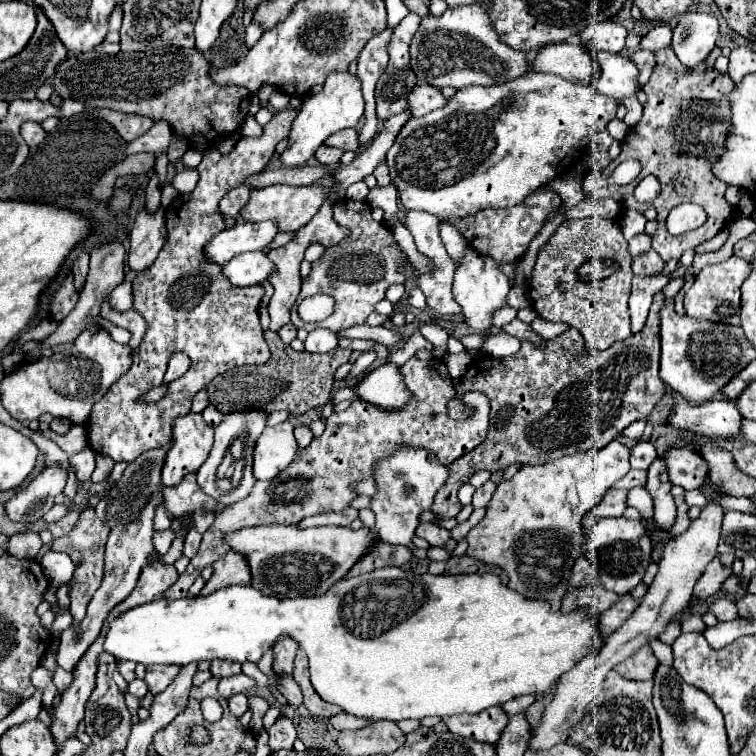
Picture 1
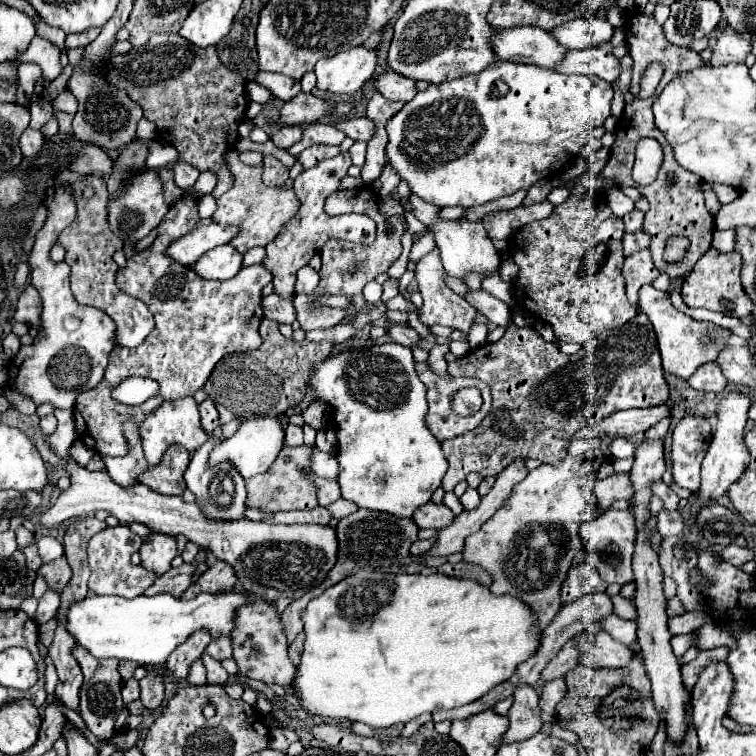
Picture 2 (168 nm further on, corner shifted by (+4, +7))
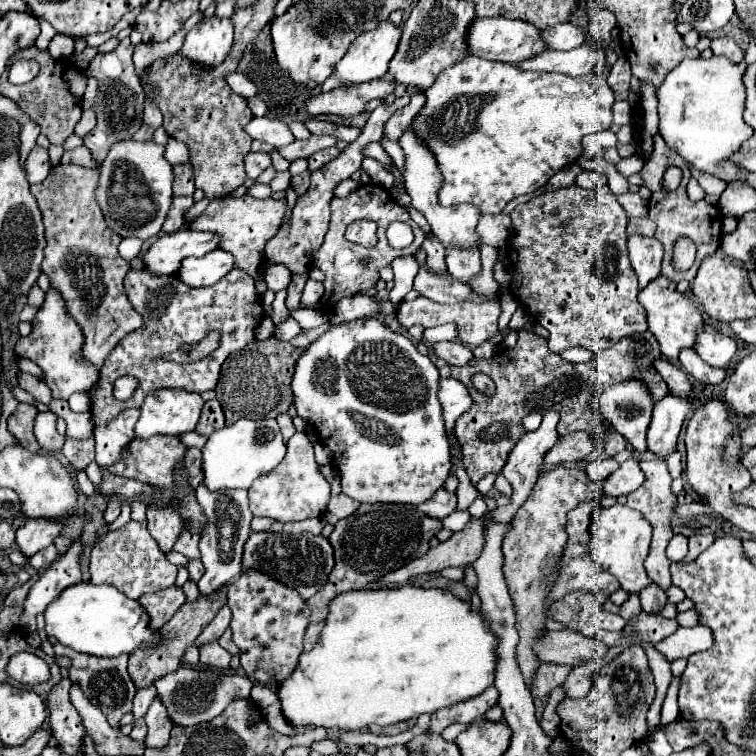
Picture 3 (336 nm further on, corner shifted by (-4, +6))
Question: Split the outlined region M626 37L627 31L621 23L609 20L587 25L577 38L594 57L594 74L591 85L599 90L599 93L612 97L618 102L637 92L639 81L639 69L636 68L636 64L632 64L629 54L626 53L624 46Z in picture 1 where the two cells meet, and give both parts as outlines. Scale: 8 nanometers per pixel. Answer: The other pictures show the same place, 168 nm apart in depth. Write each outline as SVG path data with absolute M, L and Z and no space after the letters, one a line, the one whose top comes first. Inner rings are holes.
M609 20L587 25L577 39L594 57L595 53L600 52L612 54L625 52L626 37L627 31L621 23Z
M600 52L594 56L594 74L591 85L599 93L622 101L637 92L639 69L632 64L629 54Z

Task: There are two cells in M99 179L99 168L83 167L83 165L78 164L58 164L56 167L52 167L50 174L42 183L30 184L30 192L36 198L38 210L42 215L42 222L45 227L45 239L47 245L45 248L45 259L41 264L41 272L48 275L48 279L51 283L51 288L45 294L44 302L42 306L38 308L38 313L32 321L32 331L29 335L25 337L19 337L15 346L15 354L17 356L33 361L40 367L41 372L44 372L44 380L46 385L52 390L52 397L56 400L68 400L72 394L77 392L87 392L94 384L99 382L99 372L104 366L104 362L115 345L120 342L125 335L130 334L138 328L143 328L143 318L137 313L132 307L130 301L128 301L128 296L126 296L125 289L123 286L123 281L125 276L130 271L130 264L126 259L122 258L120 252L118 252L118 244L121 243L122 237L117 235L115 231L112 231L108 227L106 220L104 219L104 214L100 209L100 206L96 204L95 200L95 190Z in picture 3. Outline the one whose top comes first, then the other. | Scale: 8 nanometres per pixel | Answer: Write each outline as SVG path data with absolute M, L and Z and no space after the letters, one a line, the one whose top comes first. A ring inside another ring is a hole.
M58 164L51 168L50 174L42 183L30 184L30 192L36 198L38 210L42 215L47 241L41 272L48 275L51 288L61 293L66 312L76 320L76 324L84 334L81 354L100 372L106 358L120 339L135 329L143 328L143 318L128 301L123 286L124 278L131 267L118 252L118 244L121 243L122 237L108 227L100 206L96 204L95 190L98 179L99 168Z
M50 288L35 316L31 333L18 338L15 354L33 361L40 367L41 372L44 372L43 381L52 390L53 399L68 400L72 394L87 392L99 382L99 372L94 368L94 364L84 359L81 354L84 334L76 324L76 320L66 312L61 293Z

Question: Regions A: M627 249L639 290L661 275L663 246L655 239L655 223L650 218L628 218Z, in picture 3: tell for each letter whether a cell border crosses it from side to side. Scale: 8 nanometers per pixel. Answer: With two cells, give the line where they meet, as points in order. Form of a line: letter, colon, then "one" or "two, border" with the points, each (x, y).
A: two, border (627, 235), (639, 232), (653, 236)

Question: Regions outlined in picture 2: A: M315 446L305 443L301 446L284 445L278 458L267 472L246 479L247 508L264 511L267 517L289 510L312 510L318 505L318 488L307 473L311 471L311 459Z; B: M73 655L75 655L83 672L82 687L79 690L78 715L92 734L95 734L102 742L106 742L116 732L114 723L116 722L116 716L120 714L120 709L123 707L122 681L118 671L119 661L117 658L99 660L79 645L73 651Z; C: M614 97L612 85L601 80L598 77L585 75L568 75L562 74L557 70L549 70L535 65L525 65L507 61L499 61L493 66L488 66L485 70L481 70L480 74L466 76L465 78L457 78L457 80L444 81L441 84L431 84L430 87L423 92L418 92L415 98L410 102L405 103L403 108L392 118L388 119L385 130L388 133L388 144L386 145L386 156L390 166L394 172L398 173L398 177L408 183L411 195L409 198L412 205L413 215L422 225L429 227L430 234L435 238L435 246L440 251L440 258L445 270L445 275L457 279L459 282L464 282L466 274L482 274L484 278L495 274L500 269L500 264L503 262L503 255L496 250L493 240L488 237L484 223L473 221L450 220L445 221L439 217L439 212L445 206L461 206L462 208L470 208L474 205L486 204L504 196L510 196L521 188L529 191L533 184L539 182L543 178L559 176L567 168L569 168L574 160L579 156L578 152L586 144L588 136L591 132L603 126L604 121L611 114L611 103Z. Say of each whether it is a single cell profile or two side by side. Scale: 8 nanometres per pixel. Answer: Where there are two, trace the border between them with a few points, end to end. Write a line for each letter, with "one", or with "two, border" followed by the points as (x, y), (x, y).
A: one
B: one
C: two, border (411, 193), (426, 201), (441, 208)

